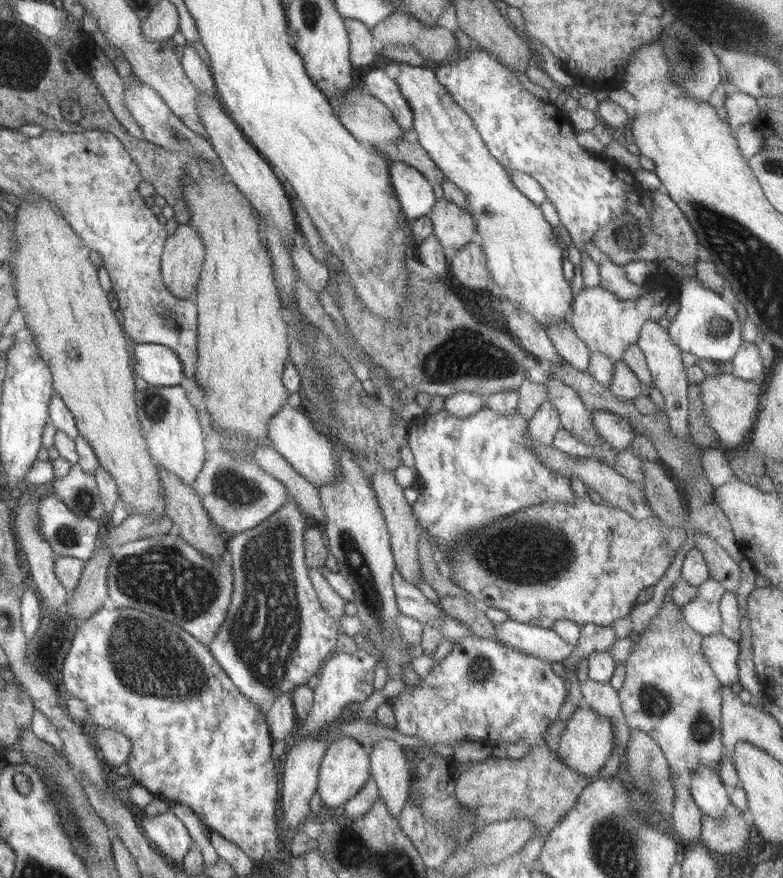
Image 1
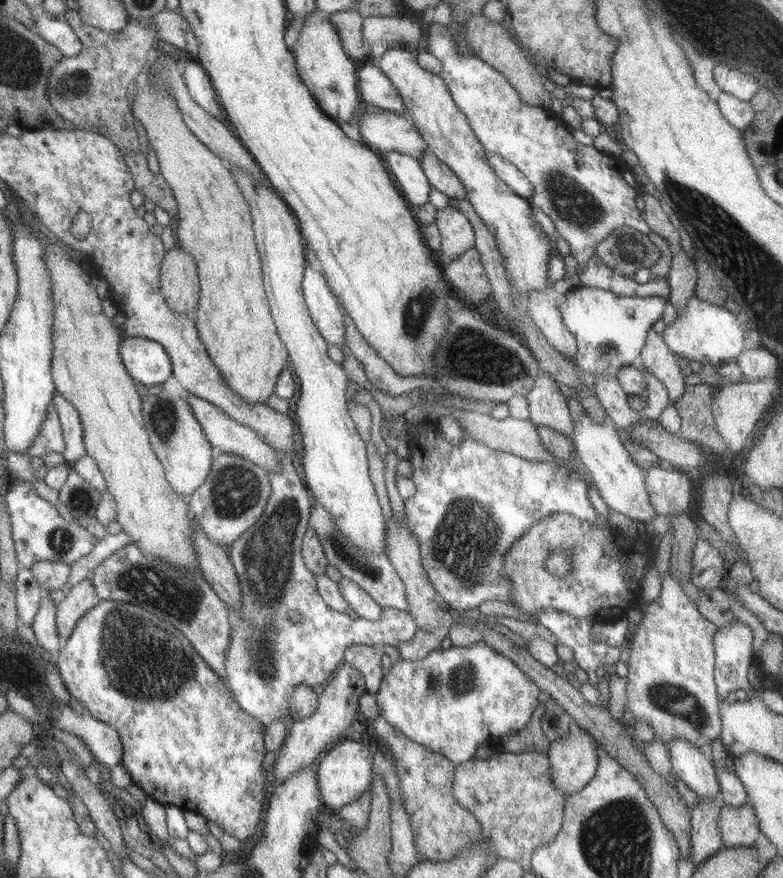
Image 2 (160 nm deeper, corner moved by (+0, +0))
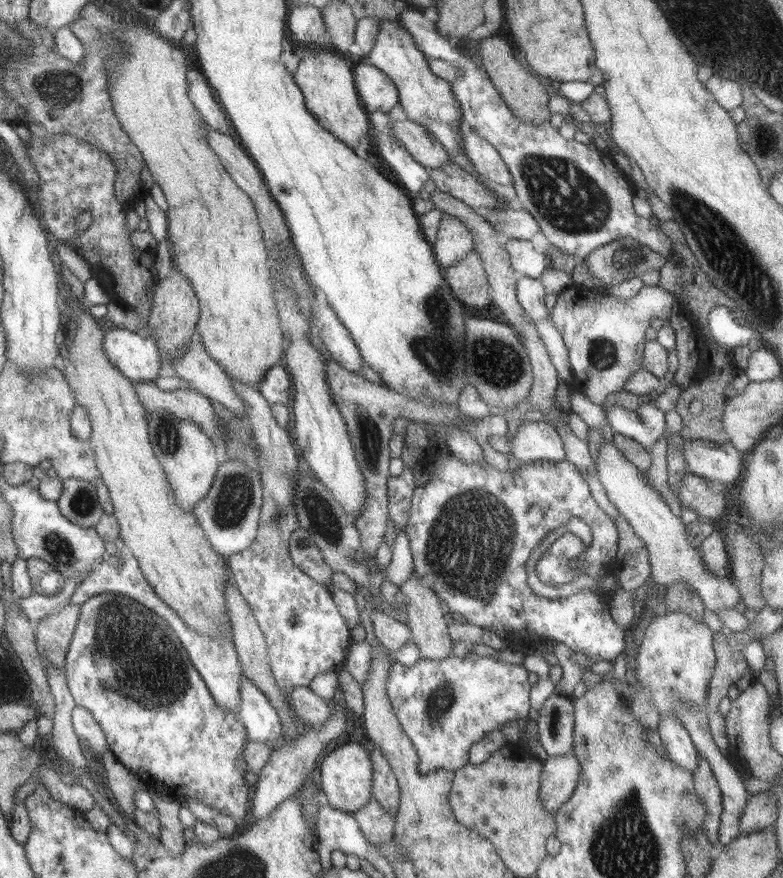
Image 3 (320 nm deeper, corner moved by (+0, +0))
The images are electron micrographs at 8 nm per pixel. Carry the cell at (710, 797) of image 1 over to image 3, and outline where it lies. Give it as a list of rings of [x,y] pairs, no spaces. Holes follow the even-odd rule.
[[[661,718],[658,724],[658,736],[662,741],[667,757],[674,764],[689,770],[692,774],[698,763],[699,753],[694,747],[689,732],[683,728],[678,720]]]

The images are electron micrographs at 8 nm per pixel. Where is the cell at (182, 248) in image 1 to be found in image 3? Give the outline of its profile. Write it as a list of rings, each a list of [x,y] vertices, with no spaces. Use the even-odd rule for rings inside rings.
[[[176,268],[166,279],[158,280],[154,290],[153,306],[151,308],[149,324],[152,334],[150,337],[159,342],[160,351],[164,354],[164,362],[173,362],[173,358],[179,358],[183,354],[186,345],[192,343],[194,328],[199,322],[198,316],[202,314],[199,297],[188,277],[180,273]]]

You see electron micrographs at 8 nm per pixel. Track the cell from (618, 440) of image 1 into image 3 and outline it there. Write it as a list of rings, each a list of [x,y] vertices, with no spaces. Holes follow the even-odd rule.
[[[684,440],[683,455],[689,472],[708,480],[735,483],[743,471],[743,452],[730,442]]]

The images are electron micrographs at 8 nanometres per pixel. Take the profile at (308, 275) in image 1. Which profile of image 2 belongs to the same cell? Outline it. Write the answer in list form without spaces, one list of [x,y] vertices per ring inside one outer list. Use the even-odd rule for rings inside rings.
[[[310,264],[304,272],[303,291],[306,293],[312,320],[319,327],[319,332],[327,338],[328,344],[343,348],[346,339],[344,310],[327,285],[323,272],[314,270]]]

